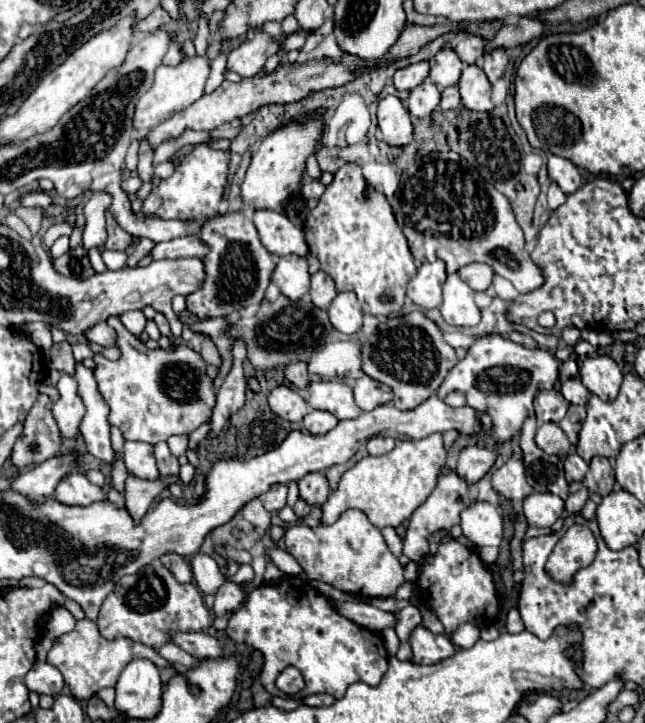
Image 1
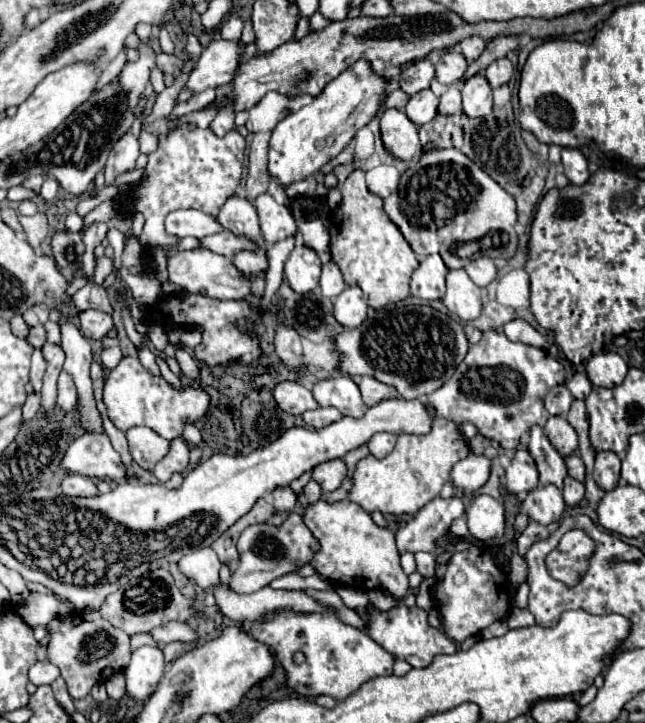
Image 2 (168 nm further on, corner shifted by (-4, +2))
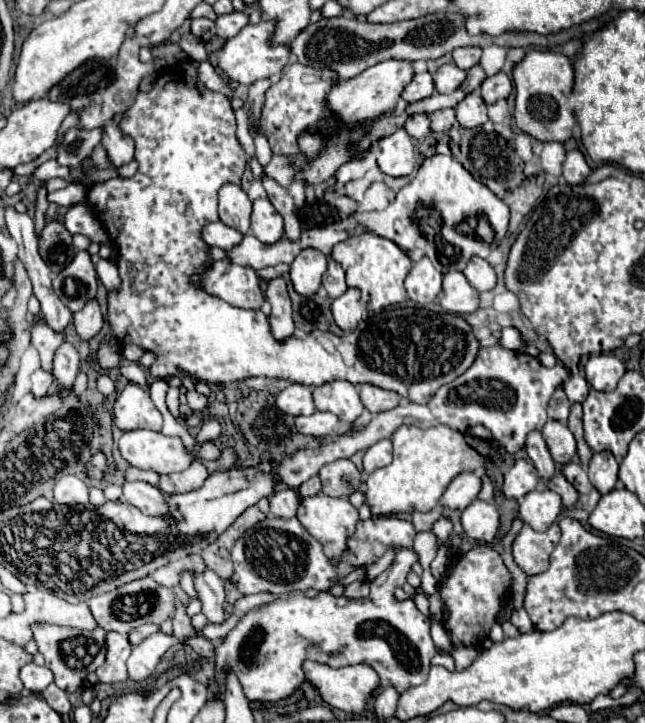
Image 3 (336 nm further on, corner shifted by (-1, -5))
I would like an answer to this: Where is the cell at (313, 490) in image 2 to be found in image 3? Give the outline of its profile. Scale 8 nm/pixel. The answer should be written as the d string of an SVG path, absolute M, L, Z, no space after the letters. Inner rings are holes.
M312 476L310 480L306 480L306 482L298 488L298 492L300 492L302 498L314 496L314 494L318 494L320 490L322 490L322 484L320 484L320 478L318 478L318 476Z

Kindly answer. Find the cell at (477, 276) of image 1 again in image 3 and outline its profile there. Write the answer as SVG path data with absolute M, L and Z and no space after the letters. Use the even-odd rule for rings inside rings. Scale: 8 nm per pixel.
M478 256L470 258L468 266L464 268L464 276L468 278L468 282L478 292L492 290L496 286L496 272L494 272L494 268L484 258L478 258Z

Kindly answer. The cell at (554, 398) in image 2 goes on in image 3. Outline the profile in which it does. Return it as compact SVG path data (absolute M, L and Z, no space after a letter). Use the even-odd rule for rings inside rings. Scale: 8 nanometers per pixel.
M556 388L556 392L552 394L552 398L548 402L548 418L566 424L568 422L568 414L570 414L570 402L568 402L564 390Z

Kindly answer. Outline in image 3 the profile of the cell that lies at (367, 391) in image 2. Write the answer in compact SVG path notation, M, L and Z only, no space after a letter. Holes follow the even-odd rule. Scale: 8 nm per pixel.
M362 384L362 386L358 386L358 390L360 390L360 400L362 400L364 408L368 408L372 414L390 410L400 404L400 394L396 394L396 392L390 392L390 390L372 386L372 384Z

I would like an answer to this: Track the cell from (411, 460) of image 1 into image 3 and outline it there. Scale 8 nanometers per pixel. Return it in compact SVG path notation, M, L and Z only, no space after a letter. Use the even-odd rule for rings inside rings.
M442 424L426 430L418 426L400 426L392 436L392 444L394 460L366 478L366 502L374 516L390 516L414 510L428 512L438 504L448 484L460 472L474 472L484 468L490 460L506 458L506 450L500 444L486 440L480 442Z

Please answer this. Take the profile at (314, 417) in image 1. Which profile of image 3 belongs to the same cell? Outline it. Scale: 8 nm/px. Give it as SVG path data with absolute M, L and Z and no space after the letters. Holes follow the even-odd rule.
M316 410L310 416L298 416L296 418L298 432L302 432L304 436L314 436L314 438L326 438L326 436L334 434L338 424L340 424L340 420L332 412L318 412Z

